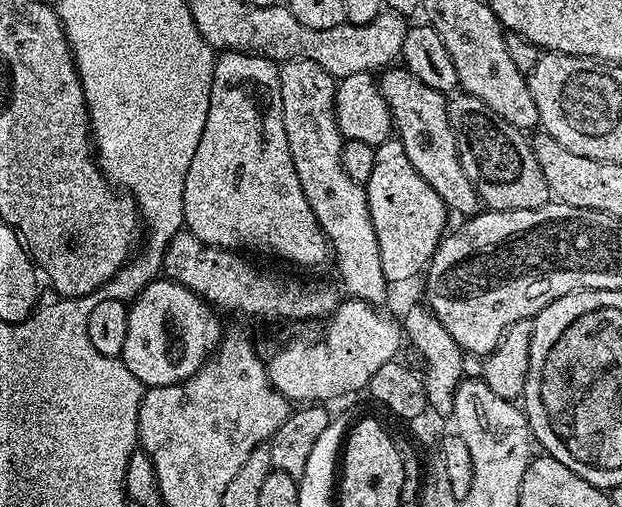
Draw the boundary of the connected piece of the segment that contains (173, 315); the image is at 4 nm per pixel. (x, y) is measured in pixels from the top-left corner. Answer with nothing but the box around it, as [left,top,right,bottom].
[121,276,221,388]

